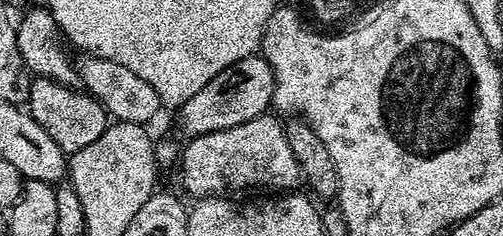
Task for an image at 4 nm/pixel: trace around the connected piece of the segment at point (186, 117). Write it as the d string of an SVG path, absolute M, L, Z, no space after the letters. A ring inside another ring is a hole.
M259 53L251 54L238 60L238 64L230 64L230 68L222 68L206 88L201 88L178 108L180 130L193 139L210 132L222 132L222 128L234 128L234 124L246 124L246 120L269 113L273 96L274 72L270 64Z

